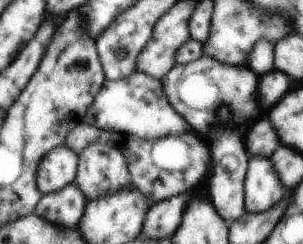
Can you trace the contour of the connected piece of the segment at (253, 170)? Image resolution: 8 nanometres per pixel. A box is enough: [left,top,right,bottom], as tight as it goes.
[244,158,285,213]

